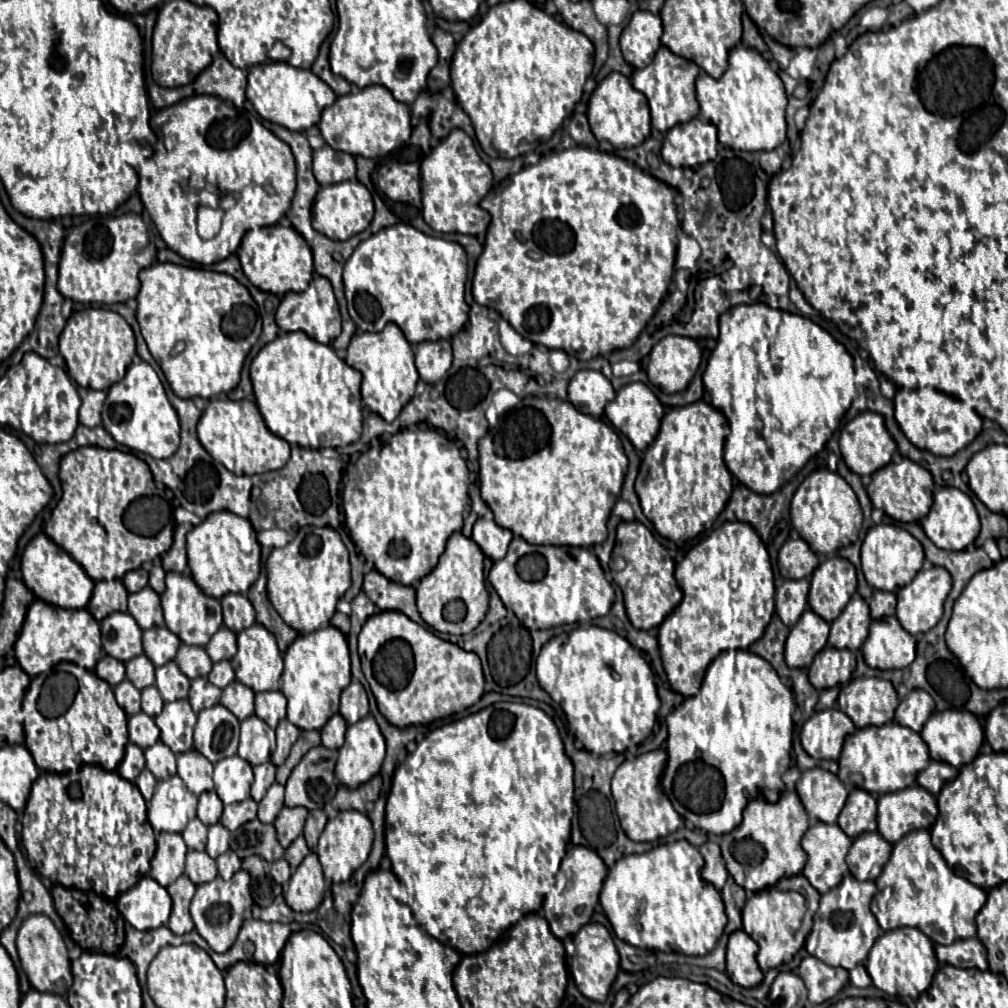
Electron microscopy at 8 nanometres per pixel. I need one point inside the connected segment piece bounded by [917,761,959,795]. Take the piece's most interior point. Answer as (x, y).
(937, 773)

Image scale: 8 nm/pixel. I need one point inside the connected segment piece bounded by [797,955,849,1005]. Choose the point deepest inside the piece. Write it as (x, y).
(822, 981)

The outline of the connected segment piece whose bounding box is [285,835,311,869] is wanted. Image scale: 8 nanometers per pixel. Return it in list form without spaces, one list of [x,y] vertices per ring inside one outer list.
[[[299,835],[299,837],[285,849],[285,859],[289,861],[291,869],[297,869],[299,863],[301,863],[309,853],[311,853],[311,851],[309,851],[309,847],[307,847],[307,843],[305,843],[305,837]]]

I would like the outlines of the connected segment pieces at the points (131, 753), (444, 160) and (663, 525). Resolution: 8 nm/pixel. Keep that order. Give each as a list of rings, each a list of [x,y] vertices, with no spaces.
[[[129,743],[123,755],[123,761],[117,767],[117,773],[121,777],[125,777],[127,781],[135,781],[135,777],[145,769],[145,757],[143,757],[143,749],[135,743]]]
[[[453,129],[421,163],[421,193],[423,193],[423,219],[439,233],[485,233],[491,215],[479,207],[479,201],[489,193],[493,173],[479,157],[473,139],[463,129]]]
[[[695,401],[683,407],[673,407],[665,413],[659,435],[647,447],[641,461],[639,477],[635,481],[635,491],[639,495],[641,509],[661,537],[667,537],[673,541],[693,539],[699,533],[711,529],[713,521],[723,511],[734,487],[733,477],[723,461],[723,443],[727,439],[727,433],[729,429],[727,429],[727,419],[723,417],[723,413],[705,401]]]

